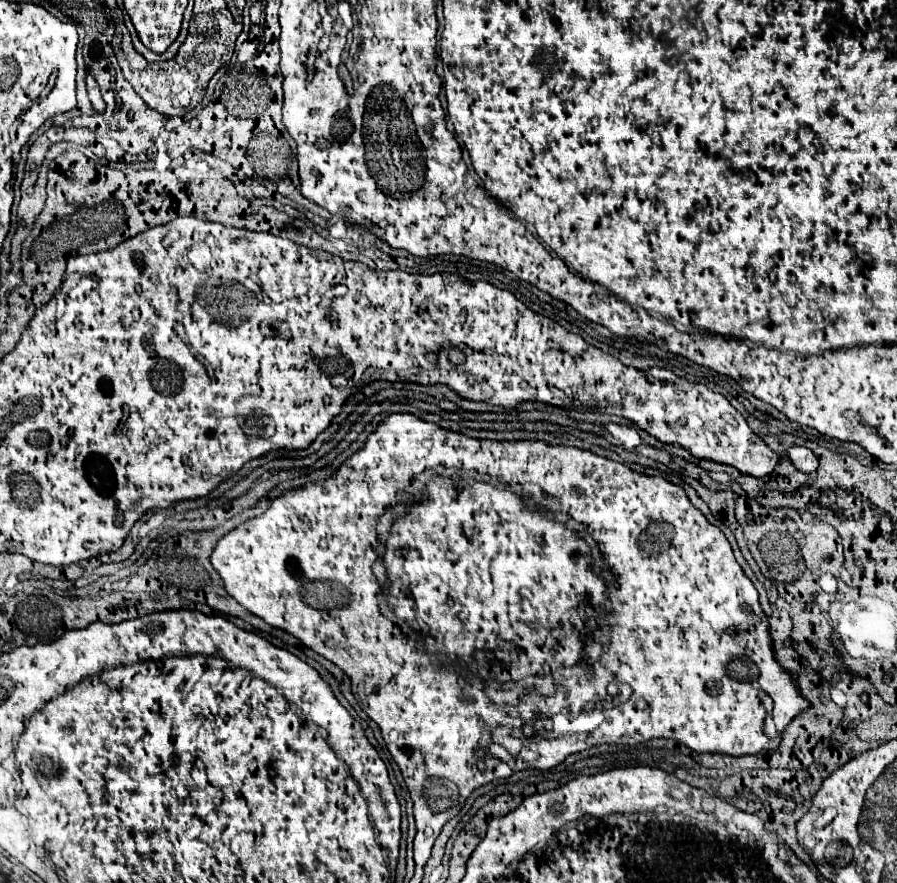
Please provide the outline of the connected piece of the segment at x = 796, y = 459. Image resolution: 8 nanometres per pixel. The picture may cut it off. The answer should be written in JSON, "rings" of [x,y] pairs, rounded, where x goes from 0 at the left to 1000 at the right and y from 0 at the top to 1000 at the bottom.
{"rings":[[[885,504],[877,510],[877,516],[891,533],[897,537],[911,537],[913,519],[902,507]]]}

